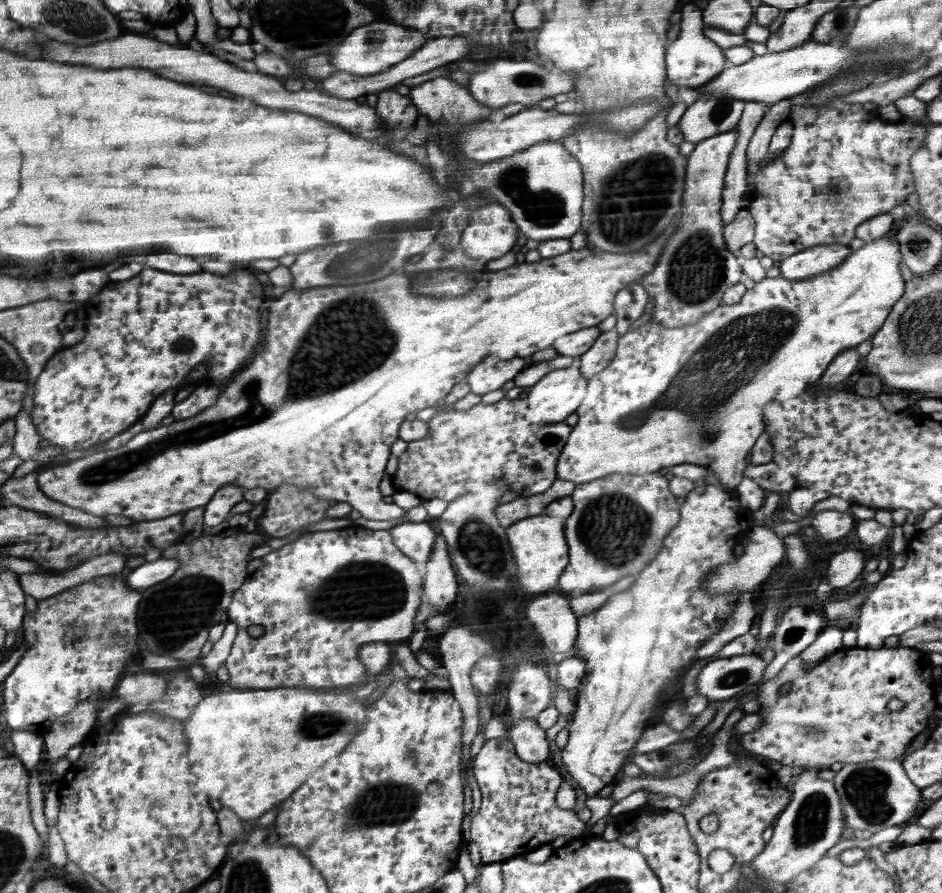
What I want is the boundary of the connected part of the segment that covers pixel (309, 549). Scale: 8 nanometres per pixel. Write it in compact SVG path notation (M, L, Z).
M360 525L352 528L342 528L330 531L314 532L300 536L296 540L284 544L282 547L260 558L252 559L248 564L248 576L245 583L238 588L230 604L229 617L232 622L236 622L238 629L230 649L229 655L225 660L225 666L229 672L228 682L232 688L311 688L323 689L328 691L350 691L354 690L367 681L367 670L358 656L359 648L366 643L380 643L382 641L392 642L401 641L402 638L412 636L414 632L414 616L420 606L420 596L422 596L422 582L425 582L425 564L418 561L414 562L409 556L402 554L401 549L393 543L392 533L389 530L372 530Z

